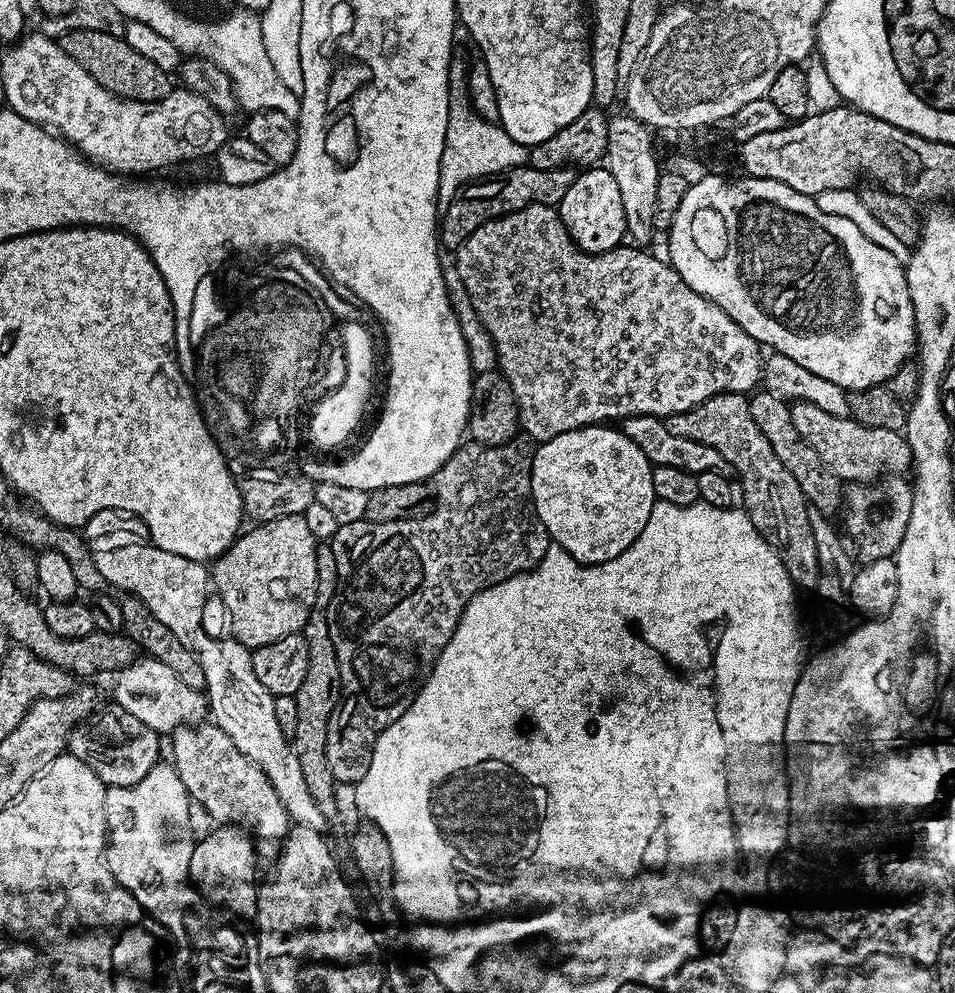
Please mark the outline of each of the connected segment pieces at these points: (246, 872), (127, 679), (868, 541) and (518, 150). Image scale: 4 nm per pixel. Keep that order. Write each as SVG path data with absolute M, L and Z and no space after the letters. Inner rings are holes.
M234 824L213 827L209 836L198 839L192 845L188 879L196 885L196 891L209 904L241 918L256 915L256 855L255 843L243 827Z
M137 658L126 668L121 668L115 673L116 685L112 692L115 703L122 710L134 714L134 718L146 722L150 730L161 734L171 734L181 726L200 722L206 716L206 696L199 687L191 688L185 677L170 670L162 662L151 658ZM200 691L200 692L199 692Z
M889 474L871 484L854 484L849 483L842 492L842 513L844 512L844 528L843 531L848 531L847 539L850 541L851 551L854 553L855 559L860 562L867 562L870 560L877 560L878 558L886 558L887 556L895 557L898 546L902 542L902 534L906 534L906 525L910 523L910 506L912 505L912 489L913 485L904 481L905 477L900 474Z
M458 54L453 55L451 66L448 67L446 142L443 143L442 162L439 164L437 207L442 210L448 208L465 185L528 164L529 147L513 140L500 125L482 119L474 110L468 94L468 69L468 62Z

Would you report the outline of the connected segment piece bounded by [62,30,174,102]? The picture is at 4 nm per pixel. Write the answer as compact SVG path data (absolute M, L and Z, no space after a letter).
M74 30L63 36L62 43L66 54L74 58L89 74L106 90L110 90L121 100L137 100L138 102L156 102L166 98L174 89L174 84L168 80L169 73L163 72L150 62L150 58L144 58L138 54L133 46L127 44L124 38L114 34L101 34L98 30Z

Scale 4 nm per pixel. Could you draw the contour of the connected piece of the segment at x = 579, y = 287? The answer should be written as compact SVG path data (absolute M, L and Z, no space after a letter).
M531 204L478 226L478 230L474 230L474 234L470 234L470 238L466 238L466 242L462 242L462 246L455 249L454 253L457 256L459 276L466 286L470 302L473 303L482 326L493 340L499 371L508 380L516 400L519 427L523 435L533 441L543 442L558 438L558 434L566 434L575 428L586 428L590 424L623 422L630 416L667 418L690 410L720 392L751 393L761 383L766 363L765 357L760 357L762 345L750 338L750 334L746 334L746 330L742 330L742 326L738 326L738 322L734 322L730 314L723 312L717 304L710 302L702 294L690 290L690 286L682 282L682 278L672 267L648 252L639 252L638 249L627 246L612 248L608 252L583 252L572 241L559 211L551 204Z

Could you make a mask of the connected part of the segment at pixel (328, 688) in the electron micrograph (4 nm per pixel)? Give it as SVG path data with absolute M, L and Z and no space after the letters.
M320 542L316 545L316 569L318 578L316 579L316 597L314 606L306 618L302 635L306 642L306 655L309 657L306 662L306 679L302 681L302 686L298 686L296 691L296 709L298 710L298 722L296 729L290 733L290 743L293 752L298 758L298 766L302 766L302 779L306 782L306 790L310 790L310 798L322 810L326 818L332 818L336 812L336 791L338 785L334 774L330 774L330 762L326 758L326 730L330 718L336 713L336 707L340 705L342 689L340 687L340 667L338 666L338 654L334 650L334 642L330 638L330 626L328 625L328 607L332 601L332 596L336 593L336 579L338 578L338 562L334 562L334 550L331 543Z

